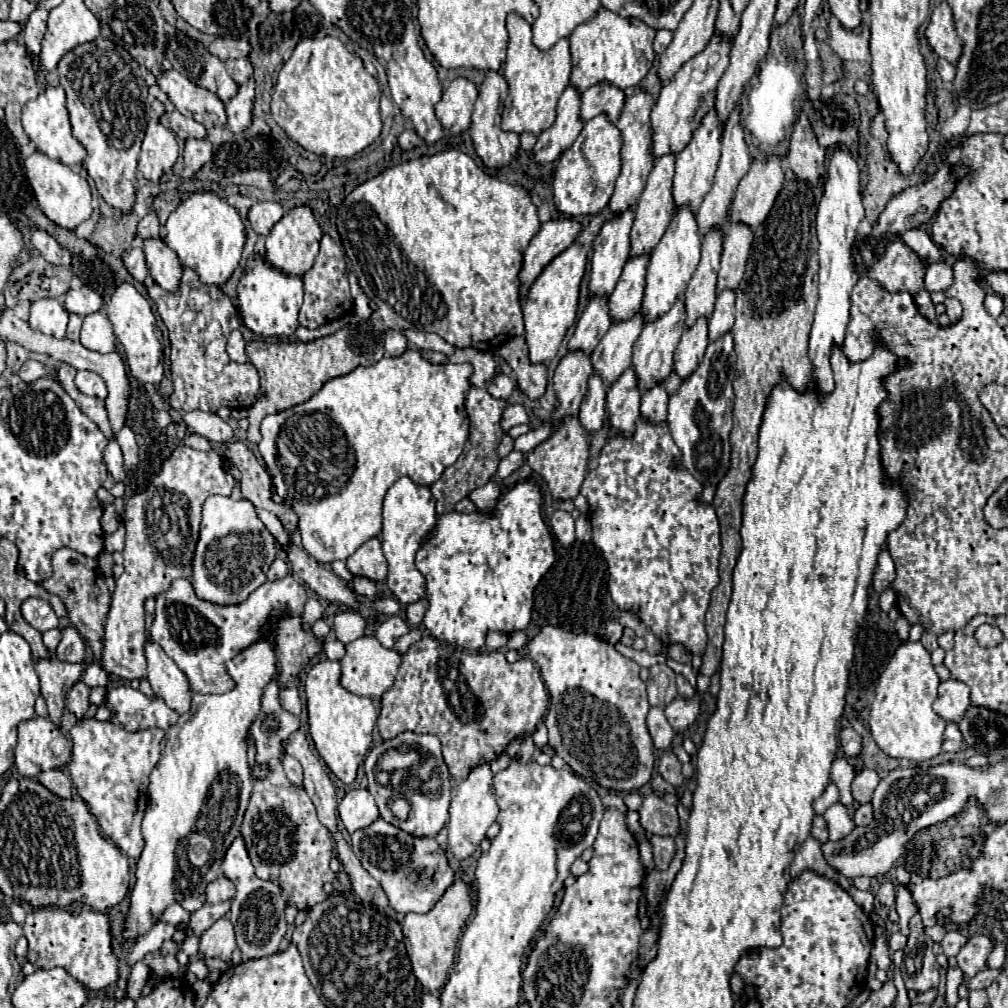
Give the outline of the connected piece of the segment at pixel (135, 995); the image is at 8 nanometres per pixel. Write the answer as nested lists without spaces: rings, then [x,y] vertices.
[[[136,962],[130,972],[130,978],[128,978],[128,990],[126,990],[128,998],[132,998],[132,1000],[140,998],[140,992],[144,988],[148,976],[150,976],[150,968],[144,962]]]

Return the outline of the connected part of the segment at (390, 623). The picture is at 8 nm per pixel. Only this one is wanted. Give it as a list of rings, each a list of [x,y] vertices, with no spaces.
[[[370,616],[368,618],[368,624],[376,624],[376,638],[386,648],[392,648],[396,638],[400,638],[406,632],[410,632],[410,626],[400,616],[390,616],[388,620],[382,620],[382,622],[378,622],[376,616]]]

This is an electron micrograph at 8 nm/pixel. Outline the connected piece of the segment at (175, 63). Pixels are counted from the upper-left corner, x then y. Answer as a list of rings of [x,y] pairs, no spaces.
[[[168,34],[164,54],[174,70],[184,74],[194,84],[218,94],[224,102],[238,92],[238,84],[230,78],[226,66],[216,56],[208,54],[202,44],[186,36]]]

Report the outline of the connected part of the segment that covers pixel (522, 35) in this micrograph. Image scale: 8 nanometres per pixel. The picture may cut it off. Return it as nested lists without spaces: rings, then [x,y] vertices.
[[[516,12],[508,14],[506,22],[510,40],[508,40],[508,58],[504,64],[504,76],[508,80],[508,98],[504,102],[502,114],[502,128],[512,130],[516,134],[534,132],[540,134],[554,124],[556,118],[556,102],[564,88],[570,82],[572,58],[570,58],[570,44],[568,38],[560,38],[552,50],[540,50],[532,42],[532,26]]]

